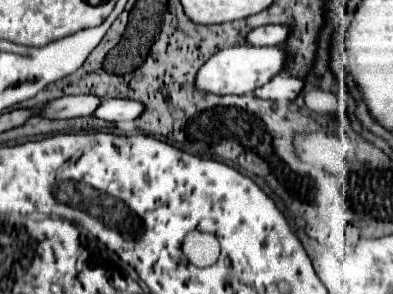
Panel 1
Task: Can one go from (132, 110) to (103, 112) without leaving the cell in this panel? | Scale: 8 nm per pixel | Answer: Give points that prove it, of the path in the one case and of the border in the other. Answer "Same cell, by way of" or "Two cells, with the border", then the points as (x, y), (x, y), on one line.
Same cell, by way of (118, 109)

